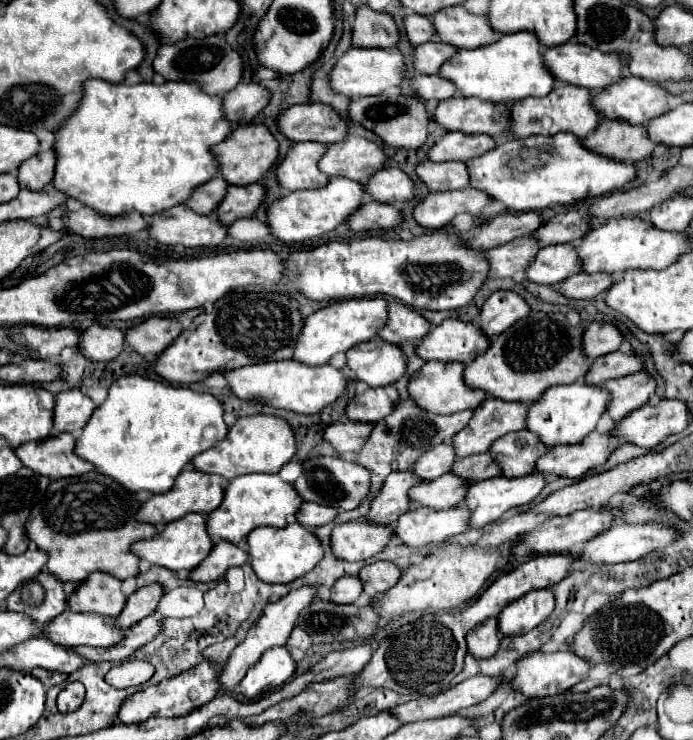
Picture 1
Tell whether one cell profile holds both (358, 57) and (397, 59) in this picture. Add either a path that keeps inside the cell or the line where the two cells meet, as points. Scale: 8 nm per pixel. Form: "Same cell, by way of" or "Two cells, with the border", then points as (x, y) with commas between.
Same cell, by way of (369, 54)

